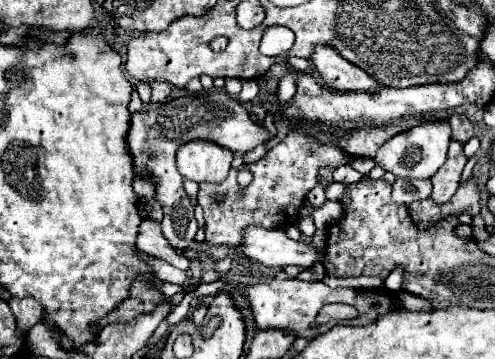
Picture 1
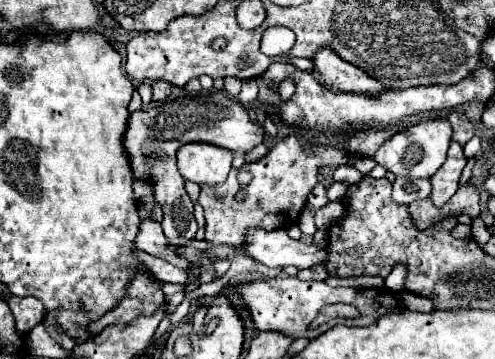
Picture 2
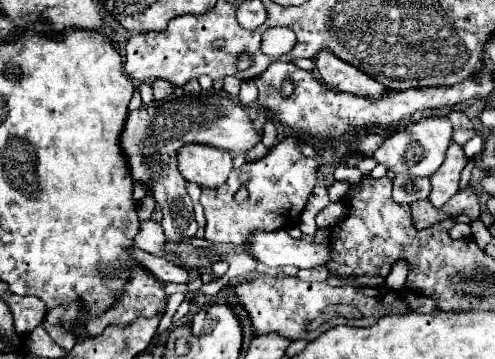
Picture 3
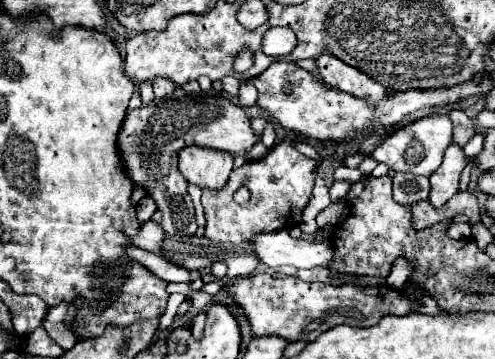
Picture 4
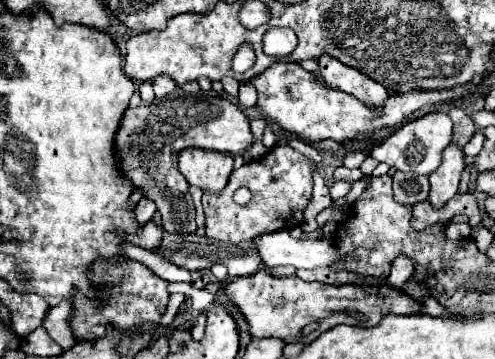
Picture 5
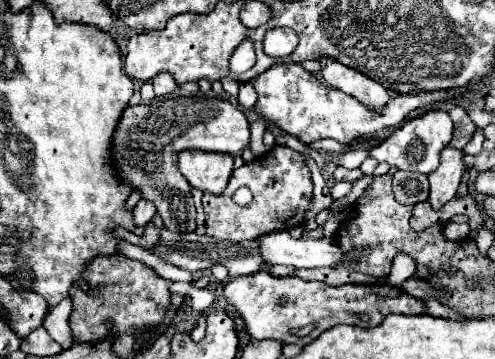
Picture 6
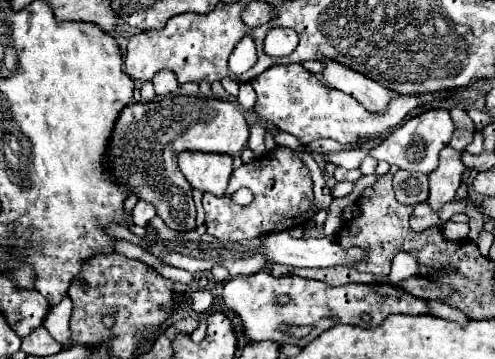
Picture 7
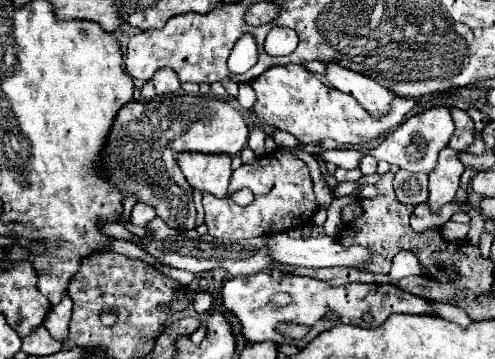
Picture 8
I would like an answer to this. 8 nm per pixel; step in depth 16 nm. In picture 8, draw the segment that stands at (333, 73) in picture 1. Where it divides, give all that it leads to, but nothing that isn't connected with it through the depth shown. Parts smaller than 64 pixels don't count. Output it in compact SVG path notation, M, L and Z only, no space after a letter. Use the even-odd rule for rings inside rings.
M330 62L326 70L326 80L332 88L352 94L374 118L386 116L388 108L392 108L392 92L364 74L352 72L348 68L342 68L340 64Z

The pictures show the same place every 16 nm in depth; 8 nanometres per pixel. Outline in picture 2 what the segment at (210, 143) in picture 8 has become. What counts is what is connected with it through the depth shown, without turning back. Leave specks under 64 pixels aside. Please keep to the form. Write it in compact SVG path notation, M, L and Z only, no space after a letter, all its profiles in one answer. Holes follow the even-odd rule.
M206 92L198 96L186 96L180 100L166 100L140 110L130 112L124 148L130 160L130 168L136 180L150 182L156 202L162 206L162 230L168 242L188 244L196 234L198 226L194 220L192 200L186 194L184 178L176 168L176 152L180 146L190 142L204 142L230 152L248 152L264 140L264 130L256 128L244 106L234 102L226 92Z

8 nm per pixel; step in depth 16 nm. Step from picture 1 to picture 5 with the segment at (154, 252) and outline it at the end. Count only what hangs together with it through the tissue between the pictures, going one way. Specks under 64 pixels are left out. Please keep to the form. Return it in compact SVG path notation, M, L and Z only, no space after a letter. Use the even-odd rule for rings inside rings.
M146 224L142 226L142 232L140 234L126 234L124 230L118 230L118 234L122 238L126 238L128 242L140 246L140 248L146 248L146 250L154 250L154 246L160 242L160 228L154 226L154 224Z

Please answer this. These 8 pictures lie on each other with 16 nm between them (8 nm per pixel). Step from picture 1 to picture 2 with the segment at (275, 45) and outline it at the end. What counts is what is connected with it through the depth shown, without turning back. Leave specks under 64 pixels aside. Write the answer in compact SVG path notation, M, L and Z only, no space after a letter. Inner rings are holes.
M274 26L274 28L268 28L264 32L260 52L266 54L266 56L284 56L292 50L294 42L296 42L296 36L290 28Z

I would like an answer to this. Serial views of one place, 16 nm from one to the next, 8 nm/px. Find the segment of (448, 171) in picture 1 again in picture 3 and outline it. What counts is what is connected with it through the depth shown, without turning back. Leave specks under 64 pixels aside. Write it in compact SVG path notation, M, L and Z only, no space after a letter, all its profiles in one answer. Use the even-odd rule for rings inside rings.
M450 144L446 150L446 158L442 166L430 176L432 192L430 192L430 202L440 208L444 206L456 192L458 192L458 180L460 172L468 164L468 158L464 156L464 150L458 144Z

